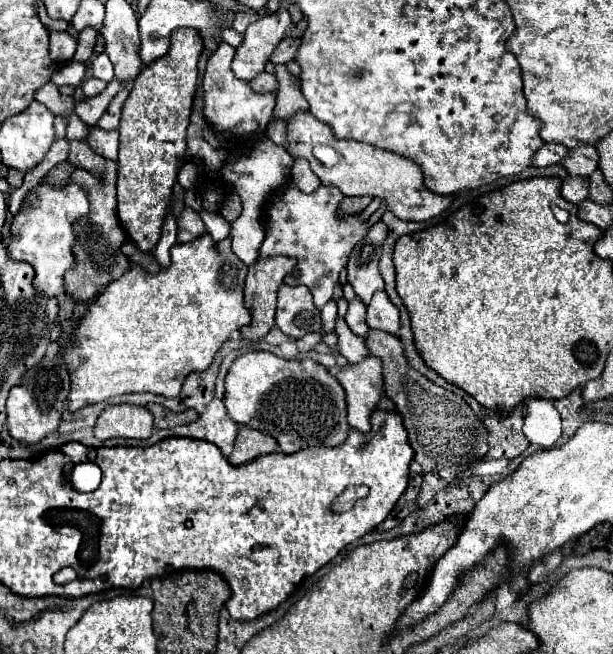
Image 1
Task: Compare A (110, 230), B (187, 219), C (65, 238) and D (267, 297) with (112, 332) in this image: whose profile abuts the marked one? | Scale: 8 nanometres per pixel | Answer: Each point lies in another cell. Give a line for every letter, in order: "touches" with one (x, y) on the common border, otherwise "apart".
A: touches (109, 283)
B: touches (193, 240)
C: apart
D: touches (243, 301)

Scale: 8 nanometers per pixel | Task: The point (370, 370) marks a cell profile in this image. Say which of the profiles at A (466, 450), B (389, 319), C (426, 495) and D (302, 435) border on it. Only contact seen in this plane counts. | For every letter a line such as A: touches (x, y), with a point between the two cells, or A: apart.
A: touches (382, 370)
B: apart
C: apart
D: touches (346, 402)

